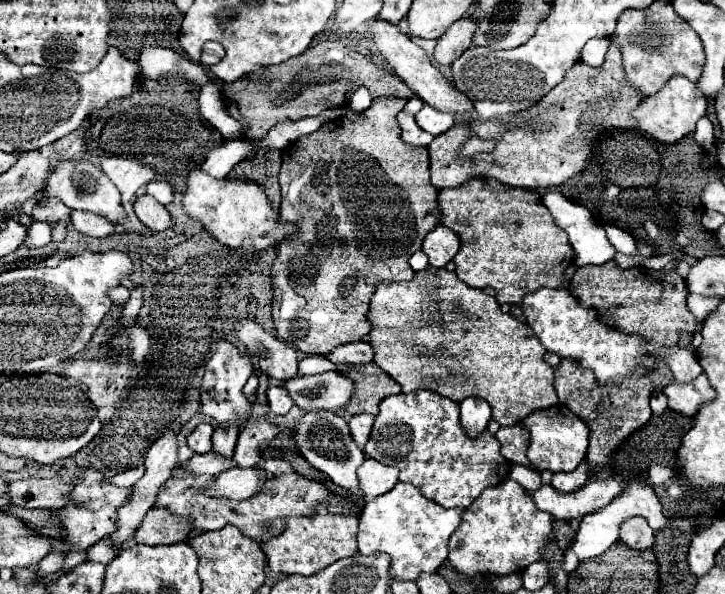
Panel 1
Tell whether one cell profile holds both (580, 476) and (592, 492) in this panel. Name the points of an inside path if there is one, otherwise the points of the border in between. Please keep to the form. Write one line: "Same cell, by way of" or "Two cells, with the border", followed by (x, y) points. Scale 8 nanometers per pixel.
Two cells, with the border (551, 484), (558, 492), (571, 493), (571, 491), (577, 491), (577, 489), (586, 485), (590, 480)

